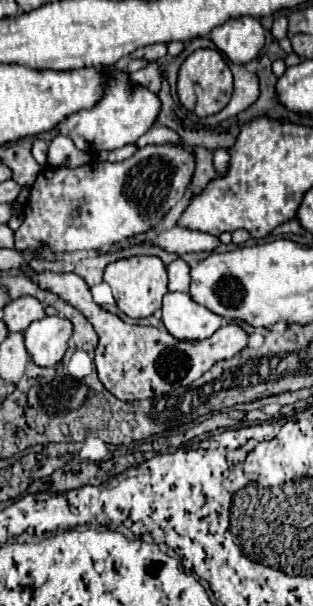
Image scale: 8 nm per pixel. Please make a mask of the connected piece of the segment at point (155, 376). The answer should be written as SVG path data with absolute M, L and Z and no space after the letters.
M41 273L31 275L39 287L57 293L69 305L77 307L95 327L99 335L99 345L95 349L95 367L101 383L111 391L117 399L123 401L141 401L153 395L167 393L175 387L187 387L195 379L199 379L205 371L213 367L213 363L231 359L241 353L249 345L249 335L237 323L223 325L213 337L203 341L179 341L165 327L139 327L121 321L117 315L99 309L91 299L91 291L85 281L73 273Z

